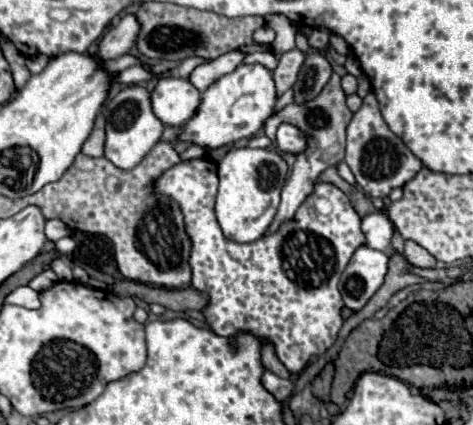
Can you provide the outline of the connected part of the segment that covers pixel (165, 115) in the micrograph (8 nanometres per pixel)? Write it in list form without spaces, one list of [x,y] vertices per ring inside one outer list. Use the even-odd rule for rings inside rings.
[[[161,78],[151,90],[153,114],[169,126],[183,126],[199,106],[201,92],[183,78]]]

